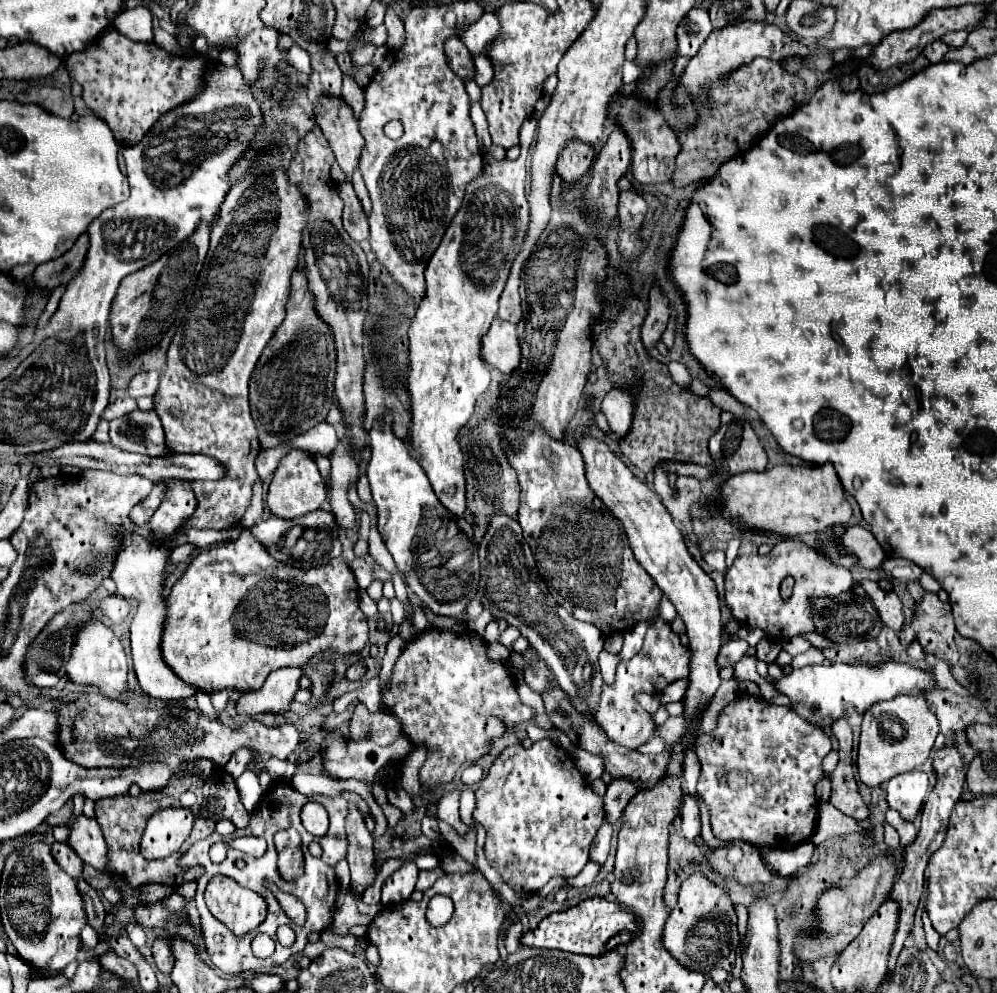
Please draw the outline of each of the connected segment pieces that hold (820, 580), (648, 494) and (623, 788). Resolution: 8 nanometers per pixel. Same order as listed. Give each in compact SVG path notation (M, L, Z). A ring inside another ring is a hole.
M783 538L777 542L769 554L753 554L753 556L737 556L731 564L725 578L725 602L733 612L733 618L747 628L769 630L771 638L791 638L801 632L815 632L815 624L811 618L811 600L823 596L837 596L843 590L853 586L851 572L831 560L823 558L815 548L807 546L801 540ZM793 576L797 588L793 596L783 602L779 596L779 586L783 578Z
M581 436L577 440L577 448L583 454L587 482L591 490L621 520L637 562L649 572L649 576L657 582L663 594L675 604L679 616L687 626L689 648L693 656L691 656L689 688L685 692L685 704L687 704L685 714L695 716L699 710L703 710L709 704L709 700L713 698L715 690L721 684L715 658L723 640L723 624L719 614L721 606L719 606L715 582L689 554L683 542L683 534L673 524L671 514L661 504L661 498L645 482L641 482L607 444L603 444L593 436Z
M611 782L607 786L607 792L603 796L603 808L605 808L605 820L615 824L625 806L629 804L629 800L637 794L637 790L631 790L631 786L627 786L627 782Z

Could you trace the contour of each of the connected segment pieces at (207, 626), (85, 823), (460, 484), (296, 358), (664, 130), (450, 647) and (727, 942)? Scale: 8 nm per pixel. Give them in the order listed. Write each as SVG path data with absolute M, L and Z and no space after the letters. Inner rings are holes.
M247 528L237 540L205 550L191 560L187 572L177 580L169 594L169 618L161 646L165 662L169 662L181 680L209 694L225 688L259 690L273 670L303 666L303 662L319 652L333 650L349 654L363 650L369 640L369 626L359 608L357 582L345 560L335 558L333 570L327 570L325 574L319 574L319 570L315 570L315 574L305 574L305 570L303 574L295 574L295 570L299 570L295 566L287 566L287 570L267 570L283 566L287 564L271 558Z
M85 814L73 816L73 826L71 826L71 836L67 844L75 850L75 854L85 862L95 868L103 868L107 862L107 846L103 840L101 826L97 824L95 818L89 818Z
M487 158L483 174L467 186L465 202L459 214L453 218L439 250L431 256L425 270L427 294L417 306L417 314L409 326L409 378L407 392L411 398L411 430L409 452L421 464L435 494L443 506L457 516L465 514L465 456L459 446L459 430L469 422L475 410L475 400L489 386L489 366L481 356L481 338L487 334L493 318L499 310L499 296L505 288L511 262L523 246L523 238L529 222L529 204L525 196L527 164L525 158L517 160L493 160Z
M297 270L293 274L287 316L263 350L249 382L251 416L259 430L261 448L279 446L327 418L335 400L335 368L333 332L315 310L315 296L307 286L307 274Z
M625 96L617 98L617 102L611 104L609 116L617 120L619 126L627 126L627 134L635 138L635 154L633 154L633 164L631 172L641 184L665 184L671 182L673 170L675 170L675 158L681 150L677 134L665 124L665 118L661 110L647 110L647 106L639 106L635 98Z
M431 628L421 632L421 636L417 634L403 648L393 666L389 686L381 690L381 702L385 710L399 718L401 730L411 740L411 746L417 748L423 744L427 748L427 760L419 770L423 790L449 784L461 766L471 766L491 752L493 738L485 734L485 724L491 716L497 716L507 726L505 734L511 734L515 724L529 722L535 716L535 710L519 700L515 680L511 676L513 674L505 662L493 662L487 658L487 642L483 642L483 638L475 632L453 634L449 630Z
M705 874L689 876L679 890L679 900L671 910L663 934L665 948L689 970L709 974L713 968L733 968L735 950L739 944L737 912L727 896L727 890L711 882Z

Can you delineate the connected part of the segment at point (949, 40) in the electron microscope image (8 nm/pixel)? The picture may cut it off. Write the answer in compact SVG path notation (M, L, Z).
M957 30L957 32L947 32L941 36L941 40L947 44L947 46L953 46L953 48L959 48L963 46L963 42L967 40L967 30Z

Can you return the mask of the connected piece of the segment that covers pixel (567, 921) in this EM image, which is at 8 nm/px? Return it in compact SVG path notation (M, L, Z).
M587 898L579 902L577 906L571 906L561 912L553 912L547 918L543 918L535 930L529 930L521 934L521 944L529 948L555 948L575 954L593 954L599 956L603 950L613 950L619 944L627 944L633 934L637 932L637 920L635 916L621 908L617 902L605 900L605 898Z

